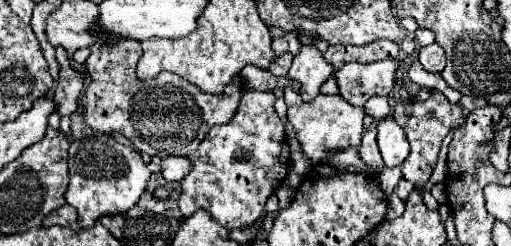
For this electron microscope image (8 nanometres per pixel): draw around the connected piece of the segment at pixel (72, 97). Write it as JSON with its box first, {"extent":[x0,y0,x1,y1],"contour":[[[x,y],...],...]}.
{"extent":[55,48,83,116],"contour":[[[57,48],[57,60],[61,64],[61,78],[55,90],[55,106],[59,116],[71,116],[79,106],[79,94],[83,88],[83,78],[71,68],[65,48]]]}

